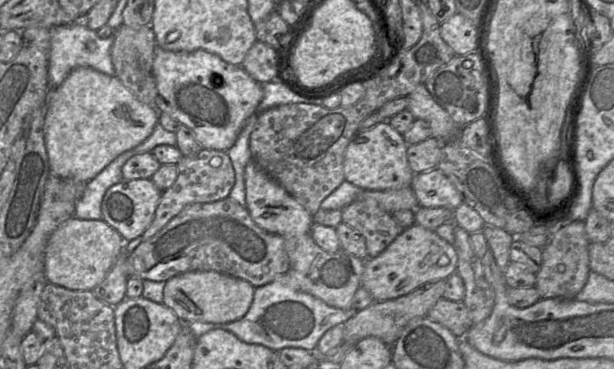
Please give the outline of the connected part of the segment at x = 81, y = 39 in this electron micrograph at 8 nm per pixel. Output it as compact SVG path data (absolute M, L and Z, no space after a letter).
M83 21L51 29L51 47L48 65L49 89L60 86L68 74L77 67L90 67L107 75L115 75L111 59L113 42L114 33L107 38L100 38L96 31L89 29Z

